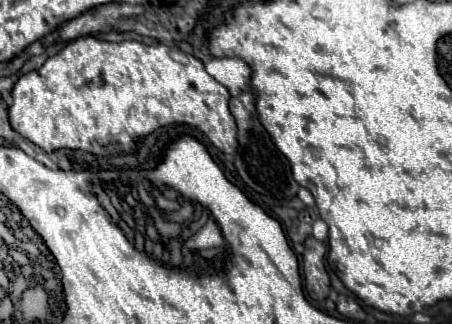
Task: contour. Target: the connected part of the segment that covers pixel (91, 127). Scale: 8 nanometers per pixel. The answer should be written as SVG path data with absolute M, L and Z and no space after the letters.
M93 36L69 42L55 56L29 74L23 74L13 86L13 104L9 108L11 126L45 152L59 148L81 148L91 154L117 154L133 150L133 142L165 124L189 124L199 128L221 152L233 154L237 148L237 126L227 108L229 90L207 74L201 60L187 54L187 64L173 60L171 46L143 44L137 40L107 42Z

